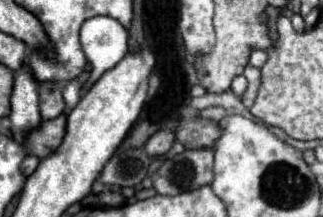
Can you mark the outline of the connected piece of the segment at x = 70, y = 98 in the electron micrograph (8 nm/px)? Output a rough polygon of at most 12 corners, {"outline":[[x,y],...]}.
{"outline":[[83,73],[63,89],[65,111],[71,111],[81,97],[81,83],[89,77]]}

